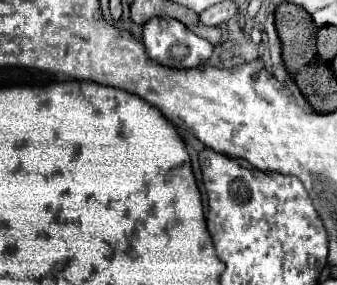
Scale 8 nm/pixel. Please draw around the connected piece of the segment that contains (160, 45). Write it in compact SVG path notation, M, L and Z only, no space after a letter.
M173 18L147 20L143 24L143 44L153 60L171 68L203 66L214 48Z

